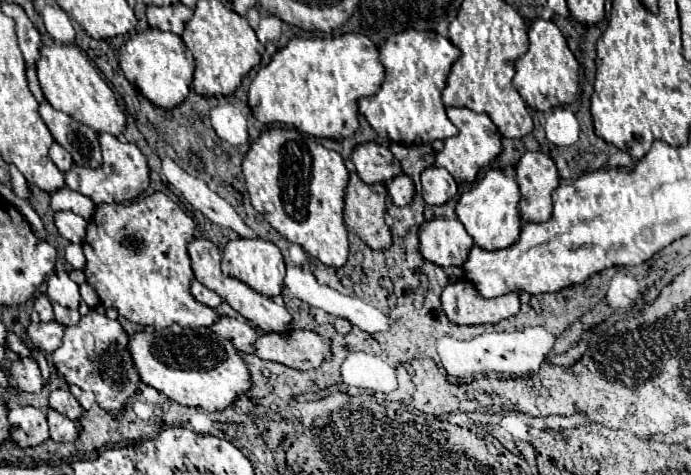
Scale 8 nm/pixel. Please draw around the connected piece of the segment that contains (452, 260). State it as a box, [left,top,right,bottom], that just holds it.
[420,220,474,268]

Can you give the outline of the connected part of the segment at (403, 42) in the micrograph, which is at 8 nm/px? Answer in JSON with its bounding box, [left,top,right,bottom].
[358,30,461,146]

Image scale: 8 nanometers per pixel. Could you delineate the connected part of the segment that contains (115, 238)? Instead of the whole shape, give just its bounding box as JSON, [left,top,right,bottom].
[82,192,218,330]

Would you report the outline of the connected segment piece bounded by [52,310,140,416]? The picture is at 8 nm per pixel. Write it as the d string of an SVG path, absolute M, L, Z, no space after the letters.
M90 310L80 318L78 324L66 326L62 346L52 354L56 370L64 376L68 384L76 384L82 390L92 390L96 402L110 414L118 416L124 402L138 390L138 374L134 370L128 352L128 334L118 320L110 320L96 310Z

